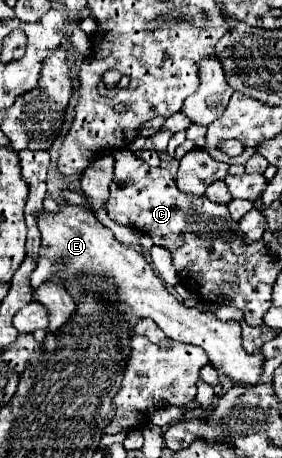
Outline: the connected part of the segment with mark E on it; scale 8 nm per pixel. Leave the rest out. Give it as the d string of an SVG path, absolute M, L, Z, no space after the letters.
M59 204L57 212L41 210L37 216L37 228L41 232L41 252L39 264L31 274L31 286L37 288L39 284L51 280L51 276L59 276L61 282L67 286L79 274L101 274L111 278L117 284L119 302L129 304L137 316L151 318L155 324L177 342L187 342L201 346L211 364L217 368L219 374L227 374L233 382L243 386L253 386L259 382L263 356L261 352L247 354L241 346L241 326L237 322L221 322L213 312L199 312L197 308L185 308L177 302L165 288L163 280L151 268L143 254L135 252L119 244L109 228L105 228L85 206L75 204Z

